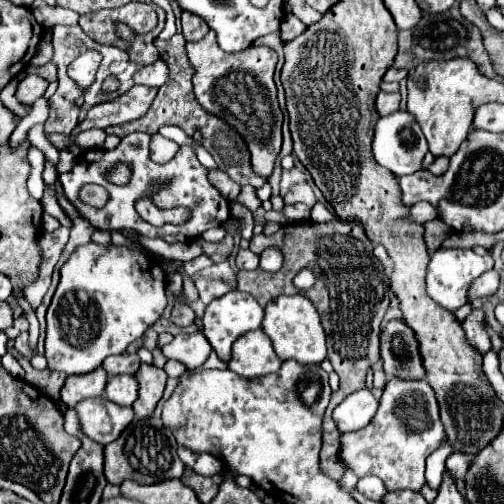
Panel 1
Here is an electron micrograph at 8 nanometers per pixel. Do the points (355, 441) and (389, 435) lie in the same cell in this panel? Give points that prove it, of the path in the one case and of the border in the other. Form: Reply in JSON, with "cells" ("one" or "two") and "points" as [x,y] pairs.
{"cells":"one","points":[[373,442]]}

